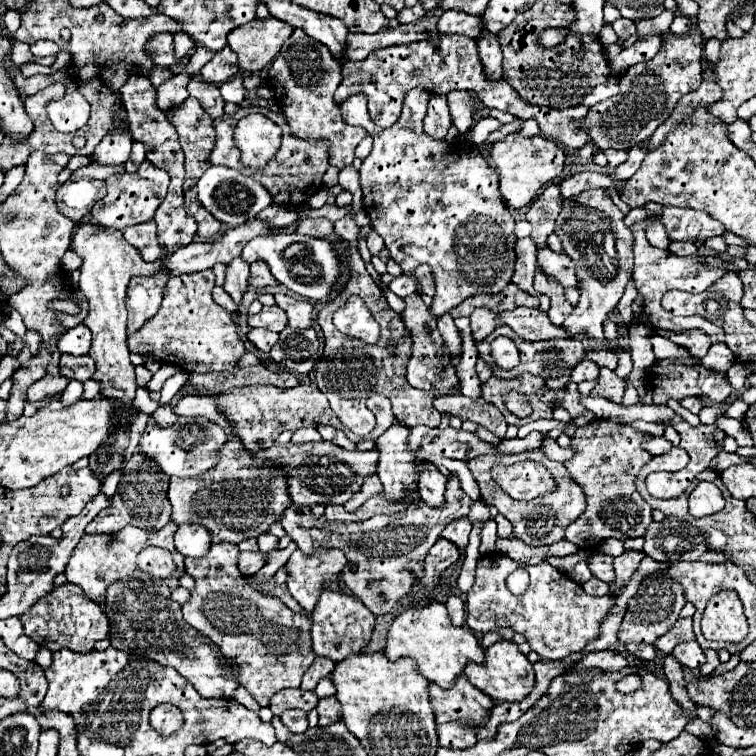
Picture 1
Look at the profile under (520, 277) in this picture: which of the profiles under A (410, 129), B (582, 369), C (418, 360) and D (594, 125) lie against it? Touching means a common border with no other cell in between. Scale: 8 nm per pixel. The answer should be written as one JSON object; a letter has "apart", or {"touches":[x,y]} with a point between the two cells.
{"A":{"touches":[516,260]},"B":"apart","C":"apart","D":"apart"}

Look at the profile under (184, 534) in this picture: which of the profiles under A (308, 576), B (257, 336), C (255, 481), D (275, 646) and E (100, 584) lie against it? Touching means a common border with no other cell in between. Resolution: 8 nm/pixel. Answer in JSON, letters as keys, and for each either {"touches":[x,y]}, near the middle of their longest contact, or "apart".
{"A":"apart","B":"apart","C":{"touches":[199,524]},"D":{"touches":[201,555]},"E":{"touches":[174,544]}}

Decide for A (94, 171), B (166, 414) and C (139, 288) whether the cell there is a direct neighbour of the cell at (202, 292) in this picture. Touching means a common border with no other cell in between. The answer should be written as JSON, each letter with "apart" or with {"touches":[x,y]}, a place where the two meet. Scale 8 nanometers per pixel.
{"A":"apart","B":"apart","C":{"touches":[155,313]}}

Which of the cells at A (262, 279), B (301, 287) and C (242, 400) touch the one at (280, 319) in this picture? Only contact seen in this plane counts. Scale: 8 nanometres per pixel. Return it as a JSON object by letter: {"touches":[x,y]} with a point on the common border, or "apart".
{"A":"apart","B":"apart","C":"apart"}

